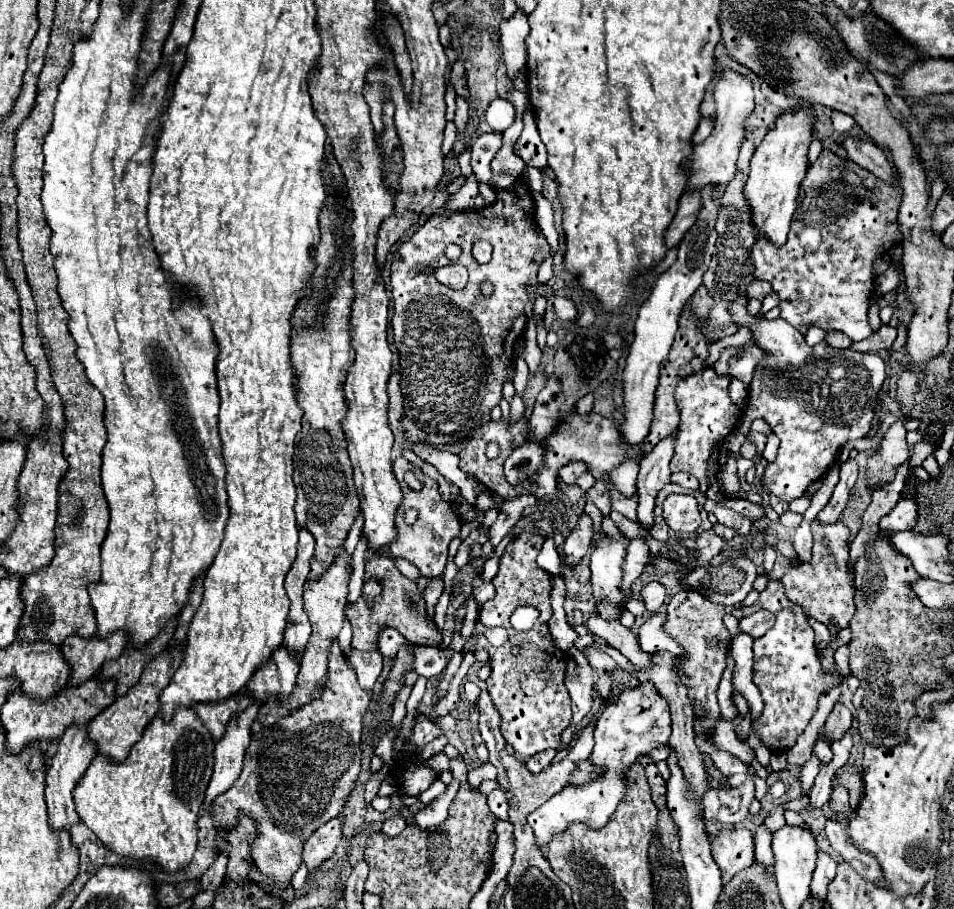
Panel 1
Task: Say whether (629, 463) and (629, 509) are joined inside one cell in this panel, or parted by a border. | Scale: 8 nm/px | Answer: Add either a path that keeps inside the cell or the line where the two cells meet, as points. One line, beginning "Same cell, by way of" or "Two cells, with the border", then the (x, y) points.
Two cells, with the border (607, 481), (610, 481), (611, 485), (614, 485), (615, 489), (620, 494), (622, 494), (623, 497), (633, 498), (635, 495), (637, 495)

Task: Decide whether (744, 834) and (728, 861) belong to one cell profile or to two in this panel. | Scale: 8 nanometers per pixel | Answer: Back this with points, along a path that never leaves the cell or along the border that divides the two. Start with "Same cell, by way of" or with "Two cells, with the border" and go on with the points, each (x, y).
Same cell, by way of (737, 848)

